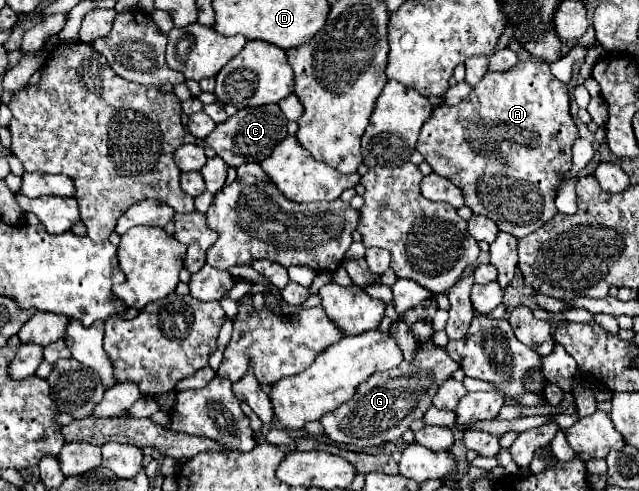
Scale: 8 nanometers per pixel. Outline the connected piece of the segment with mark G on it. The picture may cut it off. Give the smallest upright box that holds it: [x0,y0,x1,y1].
[320,337,460,449]

